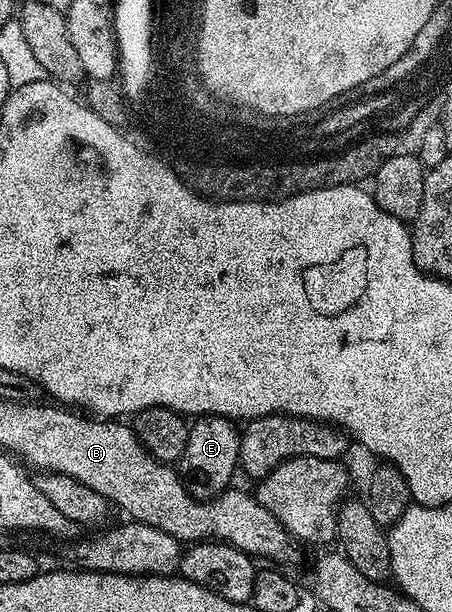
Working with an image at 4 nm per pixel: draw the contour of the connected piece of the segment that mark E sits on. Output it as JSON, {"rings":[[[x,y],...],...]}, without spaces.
{"rings":[[[200,417],[190,422],[185,451],[177,469],[184,482],[190,486],[191,496],[199,501],[212,501],[234,482],[231,480],[235,477],[235,469],[237,473],[240,468],[240,436],[240,426],[229,417]]]}

